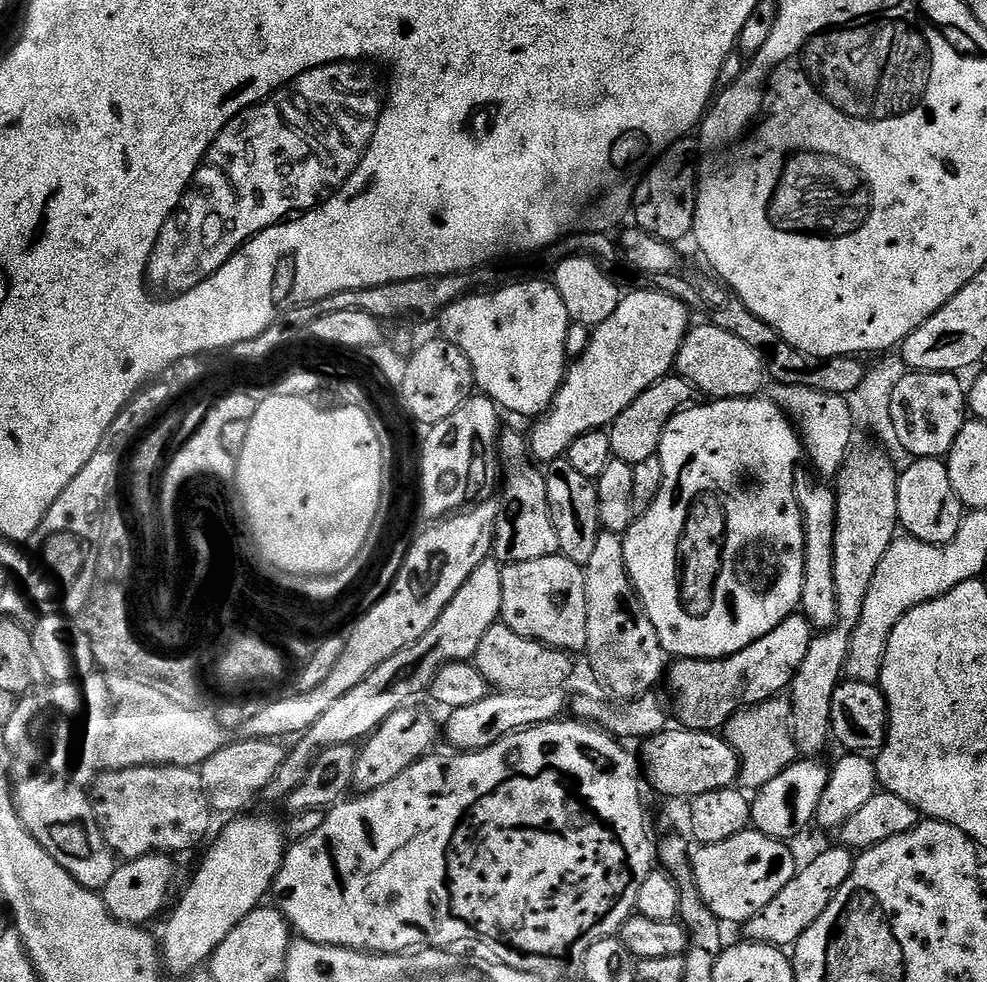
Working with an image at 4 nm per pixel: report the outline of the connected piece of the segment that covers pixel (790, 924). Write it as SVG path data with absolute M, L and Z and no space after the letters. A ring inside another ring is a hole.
M835 847L818 853L805 868L803 865L797 870L794 878L786 882L786 890L782 890L778 898L774 898L765 908L758 910L754 918L744 923L742 932L745 941L754 944L772 944L776 948L788 950L798 943L802 934L806 934L806 930L810 930L810 926L814 926L814 922L818 922L818 918L822 918L826 906L834 902L834 894L842 890L842 882L850 878L856 865L853 849Z

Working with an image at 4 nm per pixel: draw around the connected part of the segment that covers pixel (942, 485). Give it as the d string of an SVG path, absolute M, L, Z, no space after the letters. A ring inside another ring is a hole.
M916 458L911 463L899 473L898 514L903 531L927 544L948 544L958 534L966 509L950 482L947 463L940 458Z

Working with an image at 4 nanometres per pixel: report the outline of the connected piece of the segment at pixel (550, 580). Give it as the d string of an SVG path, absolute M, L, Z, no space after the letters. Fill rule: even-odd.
M557 554L546 558L534 558L530 562L504 564L502 574L502 610L503 623L513 628L518 634L541 640L554 648L562 648L569 653L587 649L586 634L586 582L584 568L575 564L569 556Z

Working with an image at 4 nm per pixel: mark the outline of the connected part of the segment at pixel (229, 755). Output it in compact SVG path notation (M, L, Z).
M243 738L235 744L229 742L223 748L219 748L216 753L207 760L199 769L199 774L204 780L204 789L208 792L208 798L212 802L213 809L217 813L232 812L228 814L240 814L244 808L256 795L263 793L267 789L268 783L278 774L278 766L282 766L286 755L285 745L272 738Z

